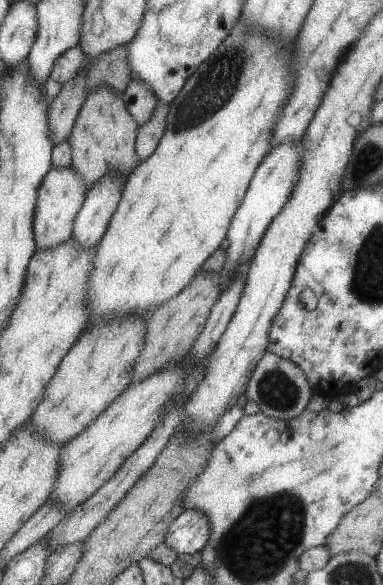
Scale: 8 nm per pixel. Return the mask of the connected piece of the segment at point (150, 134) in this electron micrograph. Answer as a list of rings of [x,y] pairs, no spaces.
[[[159,102],[151,119],[140,126],[135,145],[138,157],[145,161],[157,149],[168,124],[170,104]]]

